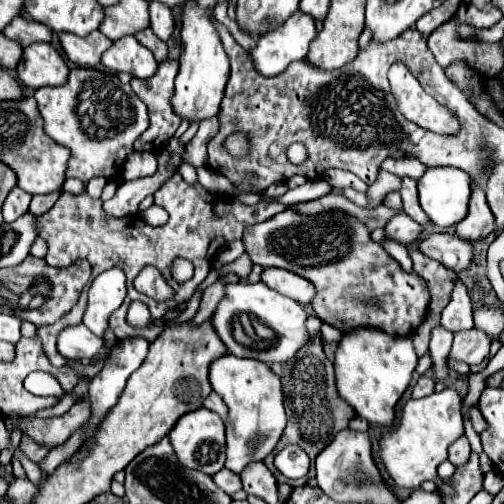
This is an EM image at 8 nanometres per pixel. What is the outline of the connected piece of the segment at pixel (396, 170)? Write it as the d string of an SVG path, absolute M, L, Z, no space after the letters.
M403 156L403 158L399 158L399 160L395 160L395 158L385 160L385 162L381 164L381 170L391 172L391 174L395 174L395 176L399 176L399 178L403 178L403 176L421 178L427 168L425 168L423 164L419 164L419 160L415 160L415 156Z

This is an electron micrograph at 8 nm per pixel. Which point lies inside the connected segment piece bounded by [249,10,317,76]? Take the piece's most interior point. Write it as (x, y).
(275, 50)

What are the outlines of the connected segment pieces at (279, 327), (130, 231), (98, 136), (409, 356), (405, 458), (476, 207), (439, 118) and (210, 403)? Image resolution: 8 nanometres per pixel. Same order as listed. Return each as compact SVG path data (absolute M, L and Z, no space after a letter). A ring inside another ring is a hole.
M227 284L225 296L217 304L211 324L221 338L221 342L227 346L227 350L241 358L255 358L261 362L285 362L307 342L307 328L305 328L305 310L299 302L273 292L267 284ZM253 318L269 330L269 334L257 334Z
M173 176L171 180L165 182L165 210L169 212L169 220L167 220L165 226L153 228L149 224L125 224L123 218L107 220L107 216L103 216L103 210L99 208L99 200L93 200L87 192L77 194L77 196L69 194L69 192L61 192L55 206L39 218L41 238L45 238L47 244L49 244L49 252L47 252L45 260L47 260L49 266L55 266L55 268L67 268L77 260L87 260L91 264L93 272L91 272L89 284L81 290L79 302L65 316L61 316L53 324L37 326L37 338L41 340L43 352L49 358L49 362L53 366L63 366L67 362L65 358L59 356L59 352L55 348L55 334L59 334L65 326L81 322L87 308L87 293L90 285L93 278L97 274L101 274L103 270L119 266L127 274L127 298L121 304L121 308L115 310L109 318L109 326L115 332L115 336L119 340L123 340L127 336L143 336L147 340L155 340L161 334L163 328L157 328L157 326L131 328L131 324L125 318L129 304L139 300L139 302L147 304L153 320L161 320L163 314L169 308L175 308L179 302L185 302L193 296L195 288L207 278L207 274L211 270L211 264L213 264L213 258L217 256L219 248L223 250L229 242L239 240L245 226L263 222L263 220L267 220L267 218L271 218L271 216L275 216L275 214L279 214L287 208L285 204L277 201L265 202L265 204L257 204L257 206L247 206L239 198L231 198L231 200L221 198L221 210L217 210L217 204L213 204L215 200L219 200L219 196L207 192L201 184L187 184L181 176ZM177 256L187 258L195 264L195 276L191 280L183 282L183 284L175 282L169 276L169 266L171 266L173 258L177 258ZM145 266L157 266L159 268L159 272L163 274L167 284L175 290L175 296L171 300L157 302L157 300L135 290L133 280Z
M73 68L63 86L35 90L39 112L45 120L45 132L57 142L71 150L67 164L67 178L77 178L87 184L95 176L113 180L121 174L125 158L133 152L133 142L149 128L149 114L145 102L133 92L131 84L123 84L115 74L103 74L95 68Z
M355 328L339 340L333 366L339 396L371 424L391 426L395 418L395 404L407 390L417 366L417 354L411 336L389 336L379 328Z
M453 388L433 392L431 396L409 400L401 410L401 422L393 432L385 432L379 440L379 456L395 486L419 488L421 482L437 482L437 466L447 460L447 448L463 434L461 396Z
M471 184L467 216L455 224L455 230L457 230L457 236L463 240L479 240L495 230L493 214L487 206L485 192L477 184Z
M395 62L389 68L389 82L391 92L399 102L399 110L407 120L435 134L459 134L461 124L457 116L445 106L439 106L439 102L429 94L423 94L421 84L404 64Z
M211 392L211 394L207 396L205 408L211 410L211 412L217 412L217 414L221 416L221 420L227 420L227 406L225 406L225 402L223 402L215 392Z

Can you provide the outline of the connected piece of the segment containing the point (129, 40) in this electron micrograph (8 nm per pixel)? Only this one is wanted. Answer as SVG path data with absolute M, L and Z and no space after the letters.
M133 36L115 40L107 52L103 52L101 64L111 72L129 72L135 78L149 78L157 70L157 60L143 48Z

